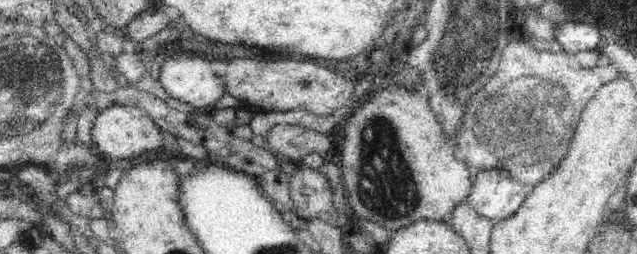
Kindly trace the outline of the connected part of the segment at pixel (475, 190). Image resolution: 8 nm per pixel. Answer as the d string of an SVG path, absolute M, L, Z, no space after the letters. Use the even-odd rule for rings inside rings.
M488 169L477 174L466 200L481 217L496 223L517 213L528 193L506 169Z

